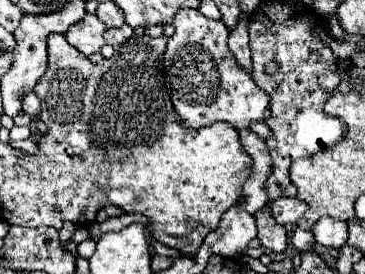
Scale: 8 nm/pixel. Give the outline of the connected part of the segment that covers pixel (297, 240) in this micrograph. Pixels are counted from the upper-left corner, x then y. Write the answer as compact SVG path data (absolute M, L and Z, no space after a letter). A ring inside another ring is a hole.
M295 229L293 237L291 237L291 243L295 249L299 251L313 251L313 245L315 245L315 239L311 235L311 231L303 231L303 229Z

